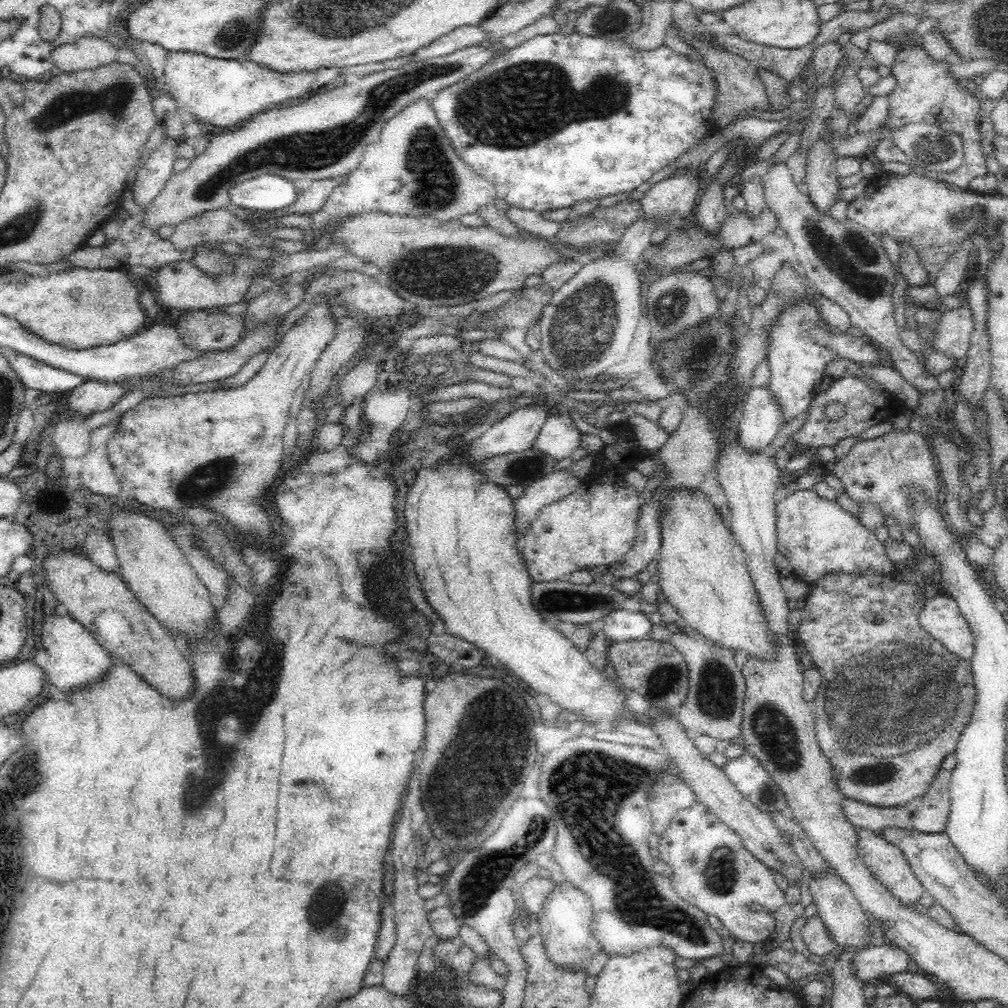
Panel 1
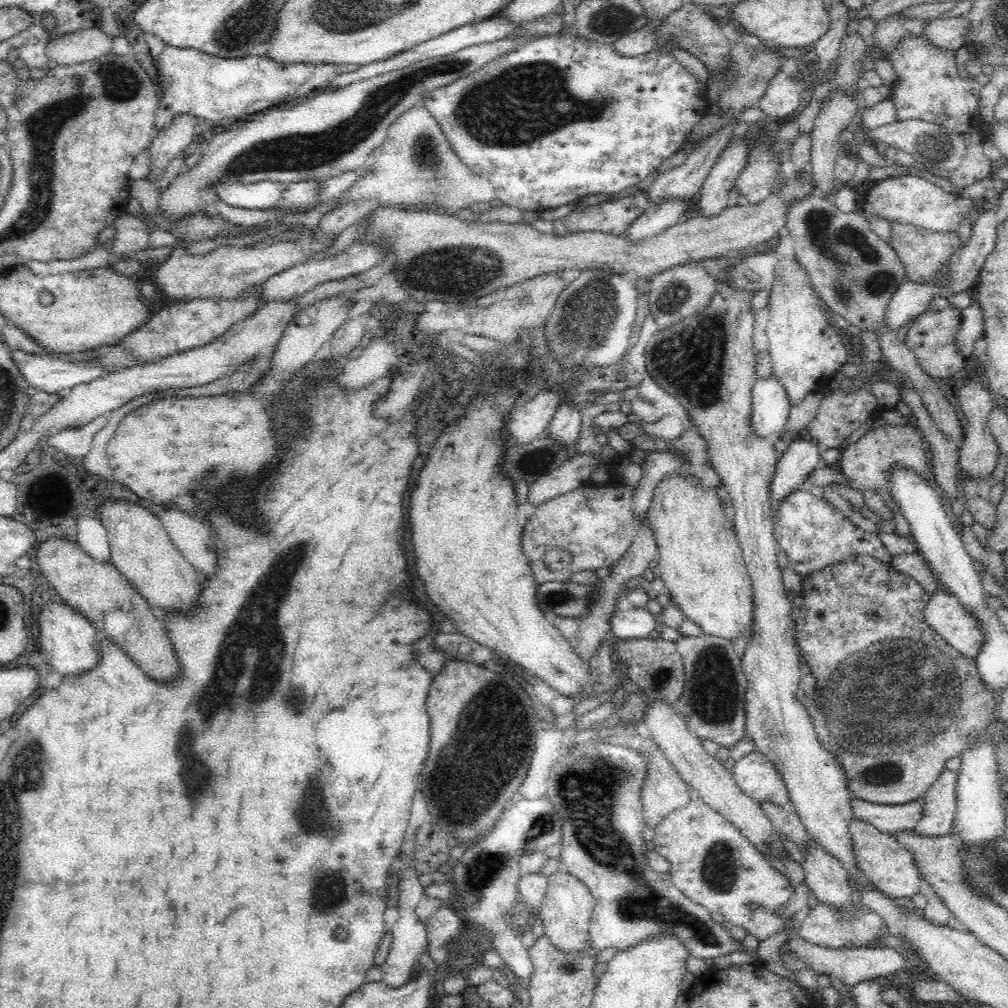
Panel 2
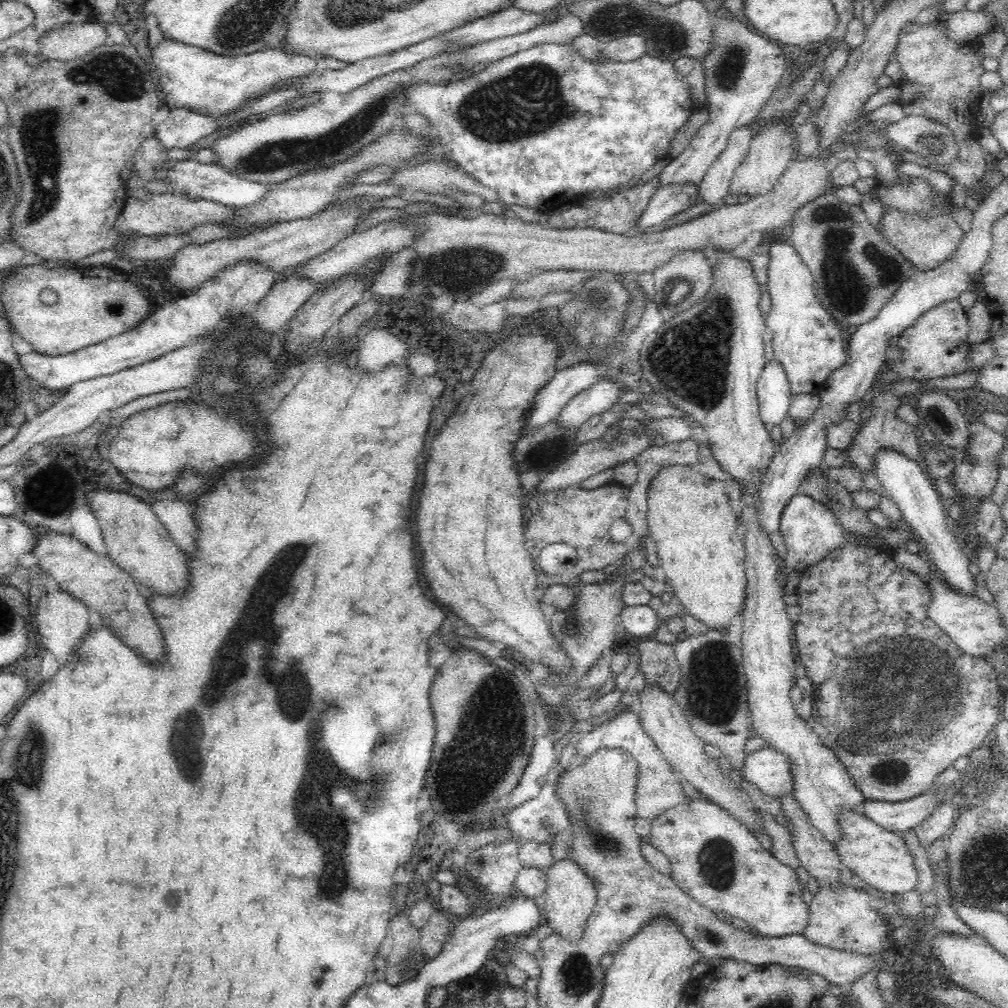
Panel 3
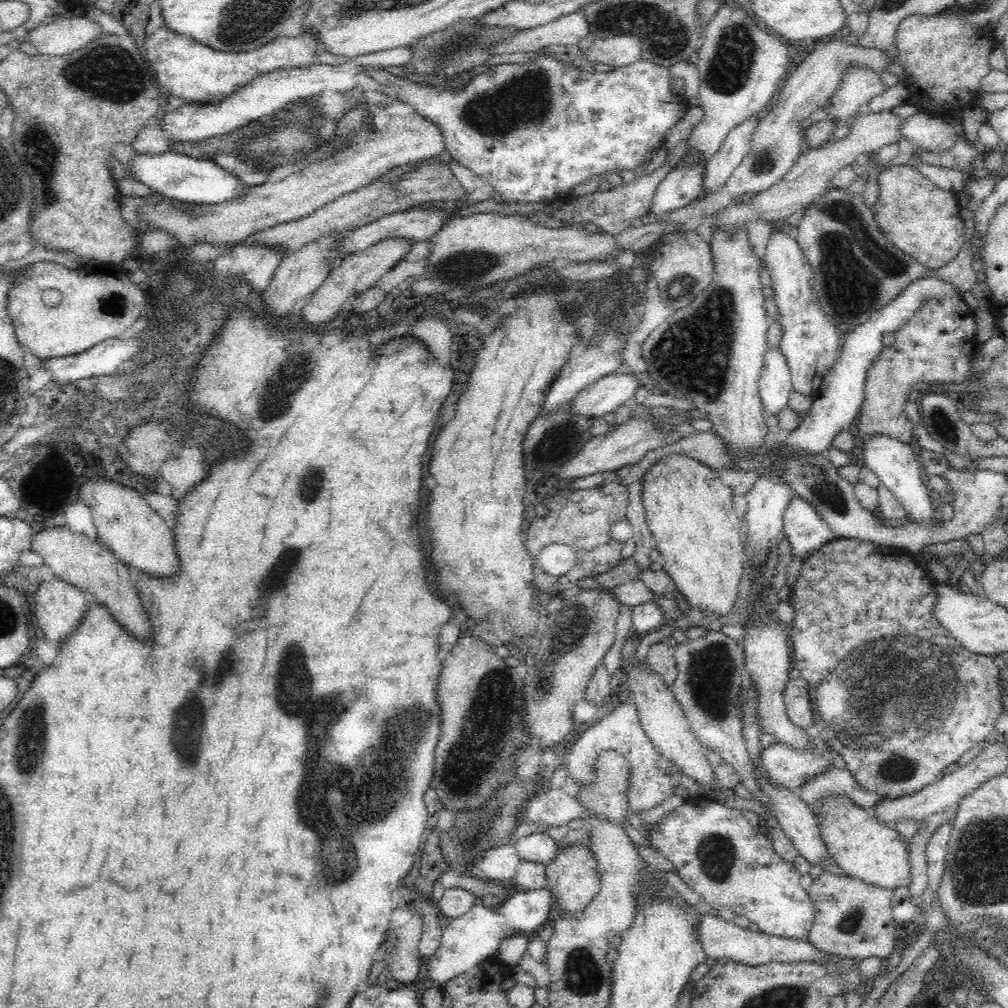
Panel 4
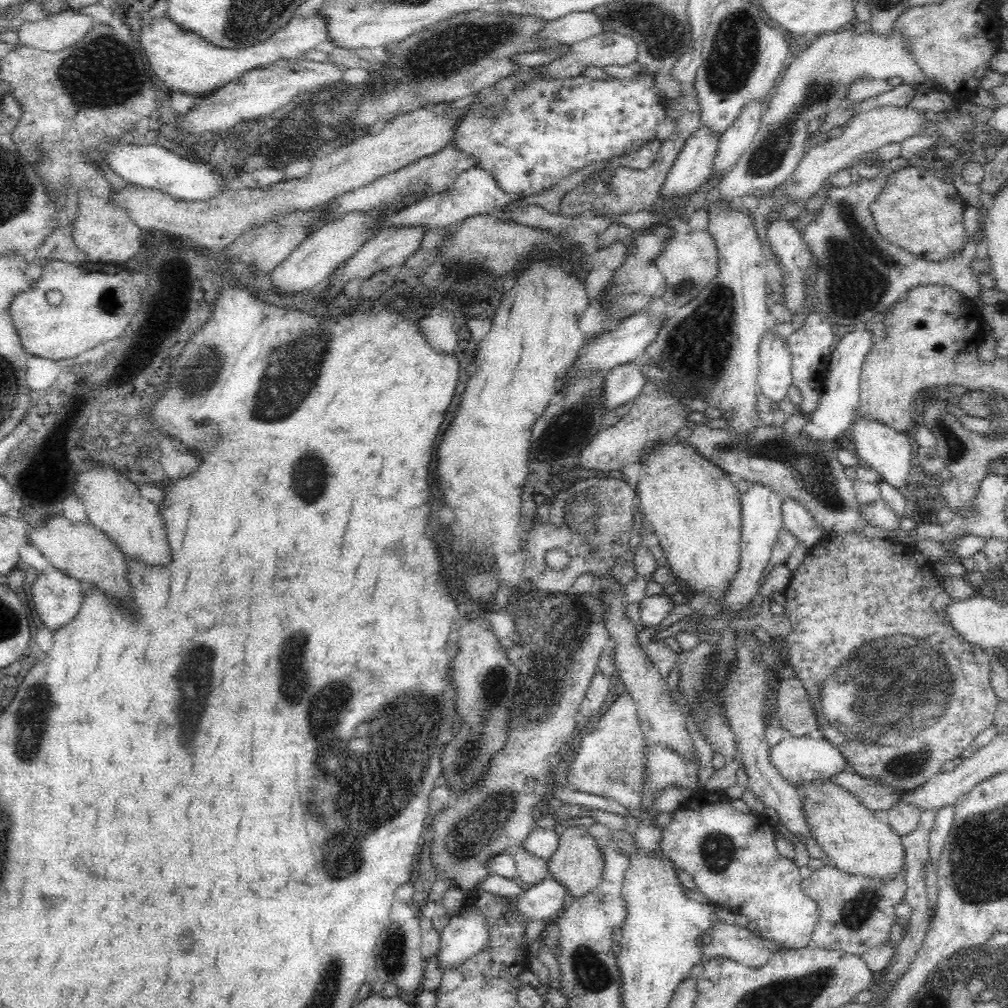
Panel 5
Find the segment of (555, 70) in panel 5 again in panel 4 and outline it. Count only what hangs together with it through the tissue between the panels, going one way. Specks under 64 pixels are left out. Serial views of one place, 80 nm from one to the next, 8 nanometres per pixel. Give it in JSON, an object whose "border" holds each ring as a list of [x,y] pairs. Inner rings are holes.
{"border":[[[614,35],[610,38],[596,37],[591,49],[585,53],[590,62],[602,62],[608,66],[626,66],[641,59],[642,47],[637,39],[631,40],[627,35]]]}

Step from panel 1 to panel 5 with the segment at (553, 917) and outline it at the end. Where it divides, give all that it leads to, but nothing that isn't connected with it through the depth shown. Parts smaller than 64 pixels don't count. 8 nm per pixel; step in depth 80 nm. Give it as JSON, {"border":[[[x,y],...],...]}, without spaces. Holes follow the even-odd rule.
{"border":[[[567,828],[560,836],[559,844],[554,855],[547,862],[548,876],[562,883],[566,888],[567,903],[578,900],[592,892],[602,880],[603,856],[594,838],[586,833],[584,828]]]}

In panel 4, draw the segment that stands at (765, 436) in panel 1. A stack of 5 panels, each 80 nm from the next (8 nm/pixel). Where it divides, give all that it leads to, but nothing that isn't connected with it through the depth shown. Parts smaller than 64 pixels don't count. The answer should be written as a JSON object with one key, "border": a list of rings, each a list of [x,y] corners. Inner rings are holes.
{"border":[[[778,348],[767,350],[759,381],[759,395],[765,415],[777,418],[777,414],[788,404],[792,390],[786,357]]]}

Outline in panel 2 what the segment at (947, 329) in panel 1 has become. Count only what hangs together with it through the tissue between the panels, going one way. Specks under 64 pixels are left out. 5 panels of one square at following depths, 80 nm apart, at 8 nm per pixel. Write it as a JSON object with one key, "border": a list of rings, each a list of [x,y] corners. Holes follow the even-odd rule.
{"border":[[[972,302],[968,308],[960,311],[961,324],[958,326],[957,334],[957,350],[965,357],[973,352],[976,340],[983,334],[984,318],[983,312],[977,302]]]}

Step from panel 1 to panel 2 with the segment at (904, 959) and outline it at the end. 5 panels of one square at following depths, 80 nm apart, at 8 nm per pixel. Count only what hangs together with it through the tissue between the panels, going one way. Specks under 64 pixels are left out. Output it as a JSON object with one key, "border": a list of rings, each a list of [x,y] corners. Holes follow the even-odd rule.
{"border":[[[798,937],[794,940],[788,940],[788,944],[783,945],[781,949],[793,952],[793,956],[807,962],[815,972],[818,972],[821,978],[824,979],[824,974],[834,976],[834,978],[838,978],[840,982],[843,982],[844,985],[848,984],[851,988],[865,980],[886,976],[904,968],[904,957],[902,957],[901,949],[881,945],[855,947],[854,949],[829,949],[816,946]]]}

